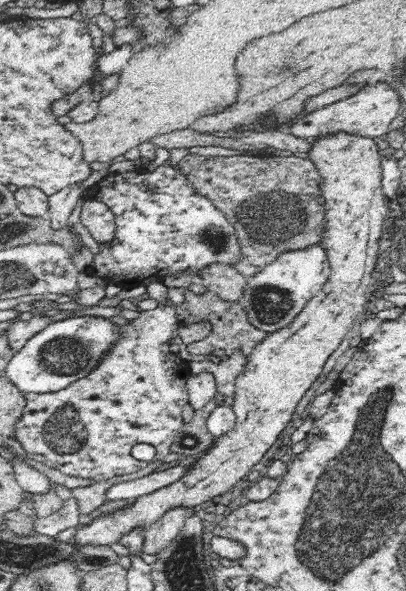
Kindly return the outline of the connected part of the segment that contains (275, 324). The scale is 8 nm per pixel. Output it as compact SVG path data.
M319 243L305 249L283 251L277 259L248 278L238 303L246 311L248 322L268 334L293 323L305 305L318 295L330 274L330 263Z

